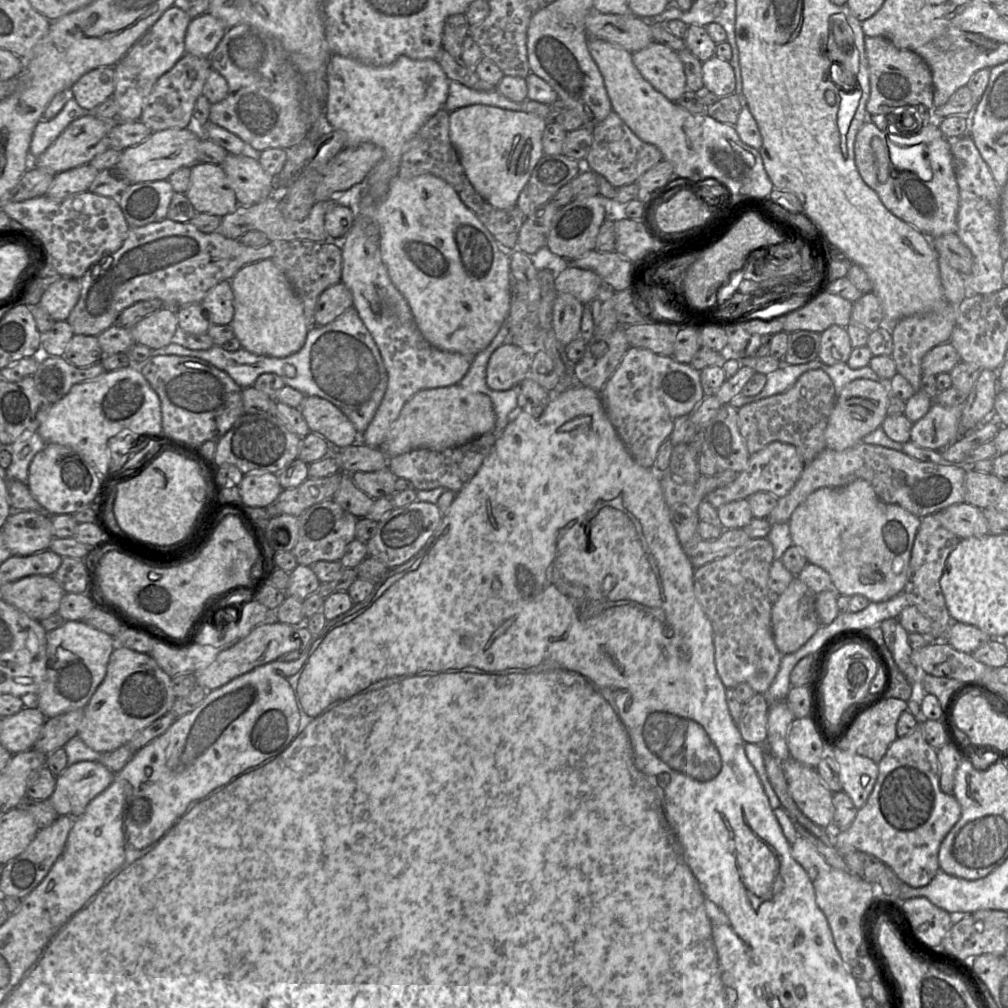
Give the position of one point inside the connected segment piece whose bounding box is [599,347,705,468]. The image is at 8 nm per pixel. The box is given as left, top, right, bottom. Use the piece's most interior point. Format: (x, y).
(647, 392)

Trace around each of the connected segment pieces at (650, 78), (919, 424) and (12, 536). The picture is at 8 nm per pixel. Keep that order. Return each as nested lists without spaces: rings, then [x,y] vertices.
[[[652,42],[632,54],[632,61],[641,76],[669,101],[677,101],[686,89],[686,77],[677,52]]]
[[[933,402],[928,412],[912,424],[910,441],[915,445],[942,451],[961,436],[961,407],[947,407]]]
[[[12,511],[2,527],[3,541],[12,555],[33,555],[49,549],[53,536],[51,516],[46,512]]]

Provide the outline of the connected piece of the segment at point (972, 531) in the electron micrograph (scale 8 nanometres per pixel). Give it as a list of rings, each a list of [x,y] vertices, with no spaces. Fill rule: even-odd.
[[[968,503],[954,504],[934,514],[942,526],[959,539],[990,534],[982,510]]]

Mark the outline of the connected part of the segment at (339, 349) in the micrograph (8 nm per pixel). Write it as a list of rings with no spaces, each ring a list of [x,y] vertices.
[[[354,307],[347,309],[327,325],[311,327],[304,346],[296,353],[283,358],[257,355],[242,347],[237,351],[227,351],[219,345],[214,345],[207,350],[191,350],[183,345],[180,338],[174,340],[165,348],[154,351],[159,355],[192,356],[205,360],[226,372],[242,389],[253,386],[261,374],[276,374],[283,379],[285,385],[302,392],[305,396],[318,396],[338,407],[351,421],[357,431],[357,440],[353,445],[364,445],[360,435],[364,433],[372,421],[383,399],[388,382],[387,372],[380,351]]]

